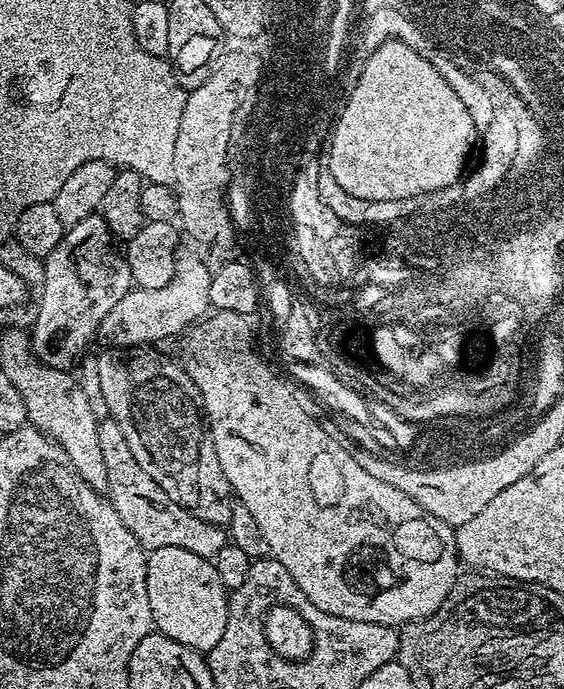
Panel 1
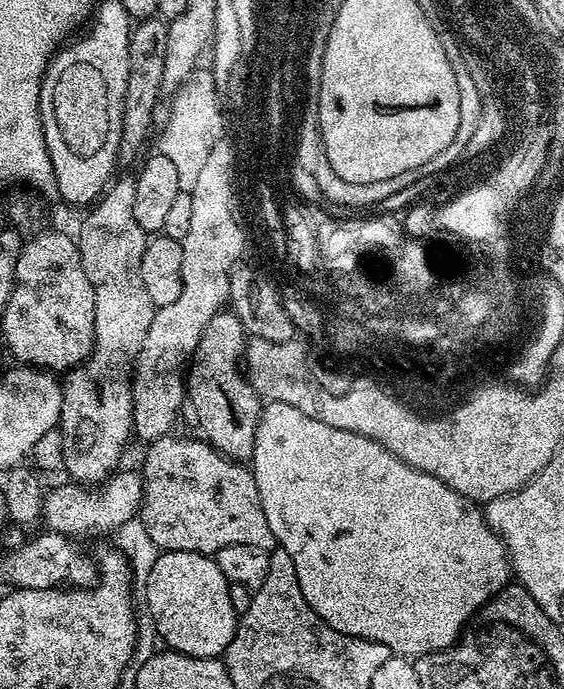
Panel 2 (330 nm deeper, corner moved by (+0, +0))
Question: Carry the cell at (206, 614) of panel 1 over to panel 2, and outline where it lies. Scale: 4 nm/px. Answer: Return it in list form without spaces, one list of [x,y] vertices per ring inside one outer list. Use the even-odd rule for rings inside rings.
[[[165,552],[154,563],[150,578],[146,587],[146,602],[149,603],[150,614],[156,624],[156,635],[173,652],[181,652],[187,656],[198,658],[223,657],[225,650],[236,633],[238,608],[232,605],[233,589],[228,579],[218,570],[215,559],[212,556],[203,556],[201,552]]]

